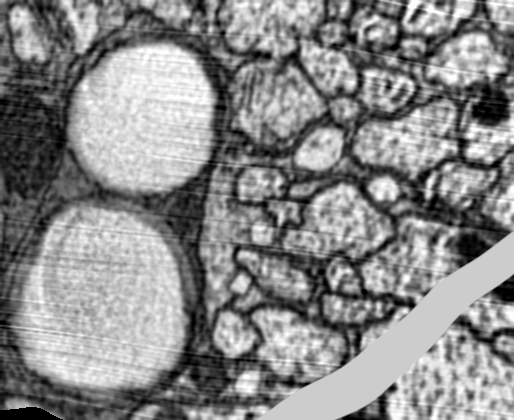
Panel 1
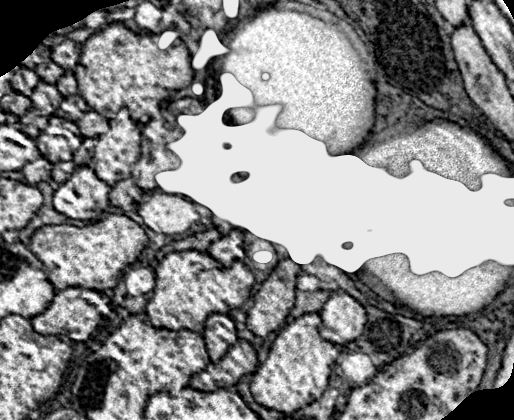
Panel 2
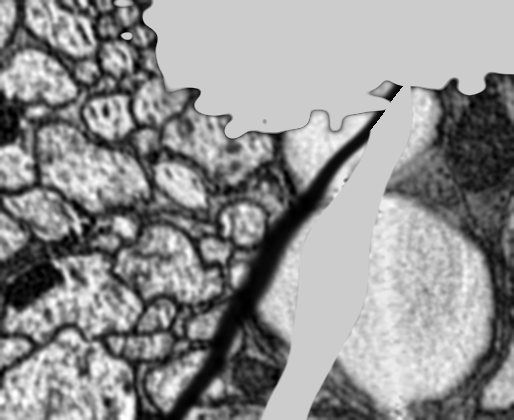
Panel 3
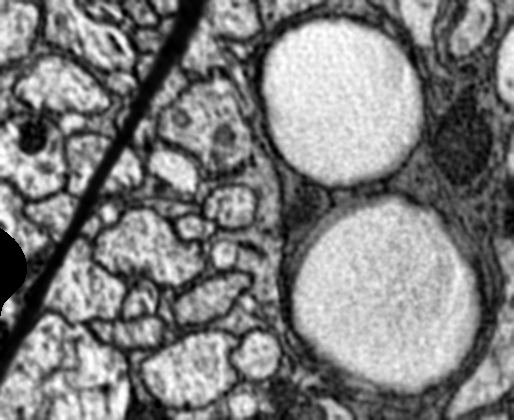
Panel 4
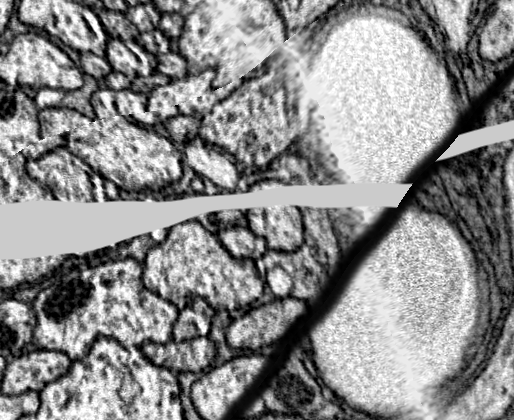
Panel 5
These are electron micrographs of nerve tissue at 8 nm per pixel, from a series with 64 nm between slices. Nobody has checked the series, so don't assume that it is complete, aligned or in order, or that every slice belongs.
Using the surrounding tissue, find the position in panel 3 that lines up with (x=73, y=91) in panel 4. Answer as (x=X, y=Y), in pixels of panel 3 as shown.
(x=46, y=82)

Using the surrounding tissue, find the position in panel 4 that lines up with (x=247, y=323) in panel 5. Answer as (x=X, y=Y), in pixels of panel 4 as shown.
(x=192, y=299)

